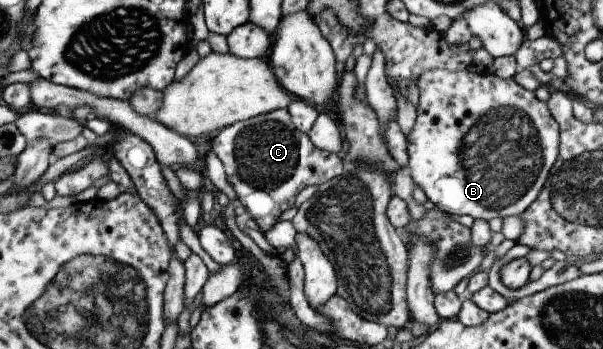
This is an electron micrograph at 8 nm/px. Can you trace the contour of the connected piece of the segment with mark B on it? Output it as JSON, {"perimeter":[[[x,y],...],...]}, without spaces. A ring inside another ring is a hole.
{"perimeter":[[[475,68],[457,72],[451,72],[447,69],[425,71],[416,80],[416,85],[419,89],[420,104],[416,110],[417,118],[415,125],[411,133],[406,137],[409,155],[407,168],[410,170],[414,184],[423,189],[428,200],[449,215],[469,214],[469,216],[473,216],[475,219],[486,221],[495,217],[505,218],[511,215],[521,215],[524,210],[527,210],[539,196],[543,185],[547,182],[547,178],[549,178],[549,172],[551,172],[553,164],[555,164],[558,157],[560,145],[559,125],[549,112],[547,103],[537,99],[535,92],[525,90],[513,79],[500,79],[490,71],[481,71]]]}

